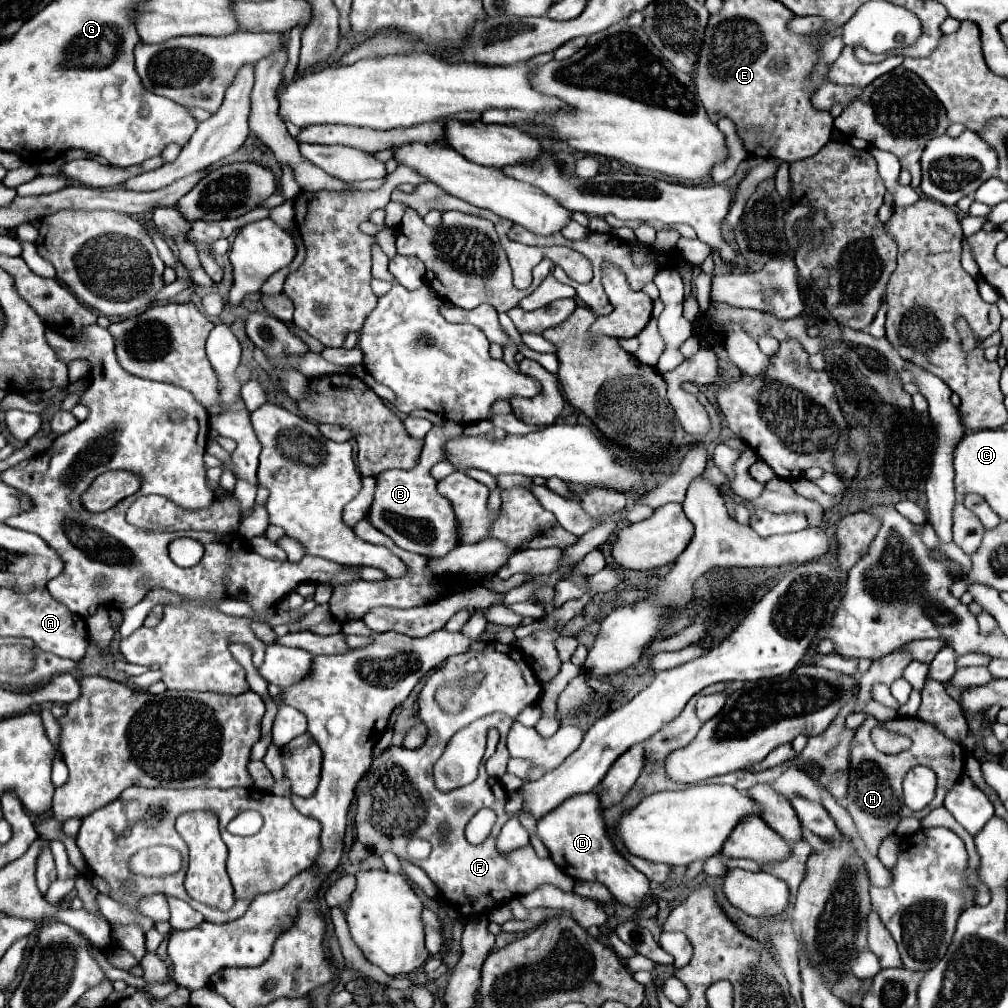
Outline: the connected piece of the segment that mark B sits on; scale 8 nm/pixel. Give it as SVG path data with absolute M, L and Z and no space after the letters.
M448 421L444 427L432 427L424 437L420 459L410 471L388 469L376 477L376 493L368 515L372 515L372 525L386 531L386 535L402 549L420 553L426 557L444 557L452 547L458 547L456 517L450 501L446 501L438 489L434 477L430 477L430 461L444 461L442 447L446 439L462 433L462 425Z

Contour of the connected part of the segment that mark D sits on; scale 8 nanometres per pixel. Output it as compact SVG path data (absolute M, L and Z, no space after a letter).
M590 791L584 795L574 795L556 811L548 813L538 821L536 827L538 839L546 845L550 851L552 861L566 871L572 879L582 879L582 881L598 881L608 887L608 891L626 905L640 903L648 891L650 891L650 881L646 879L644 873L634 869L614 847L614 843L606 835L606 823L602 819L602 807L598 793Z

